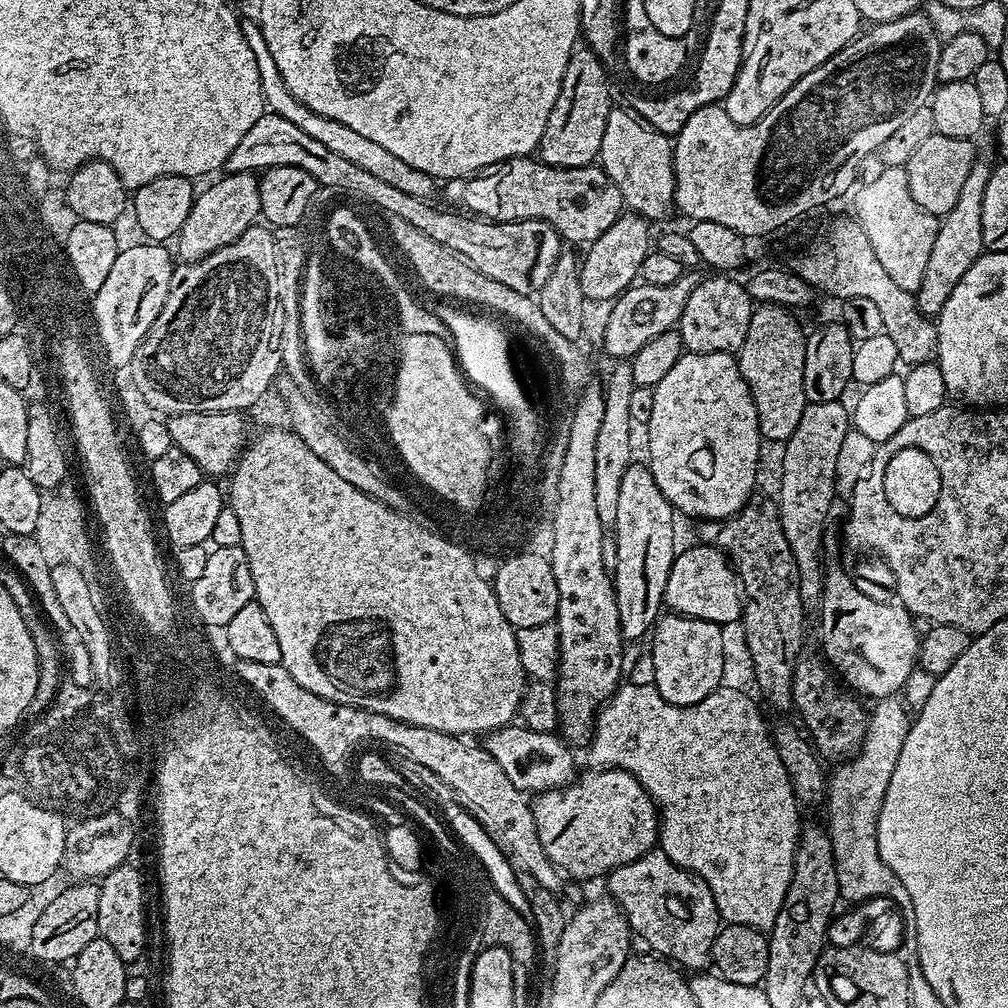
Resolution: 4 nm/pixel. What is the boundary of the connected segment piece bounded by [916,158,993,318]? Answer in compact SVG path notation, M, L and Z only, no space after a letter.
M984 158L977 159L972 165L966 183L958 192L954 207L945 214L938 226L937 238L934 239L933 250L927 259L922 284L916 291L918 310L929 318L939 317L942 306L946 306L946 298L954 291L954 286L962 282L962 274L974 266L974 262L985 251L982 242L982 198L986 198L986 182L990 182L993 165L987 164Z

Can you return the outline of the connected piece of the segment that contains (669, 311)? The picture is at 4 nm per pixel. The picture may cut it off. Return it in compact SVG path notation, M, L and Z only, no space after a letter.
M692 270L685 271L678 282L670 282L670 286L650 286L643 282L637 282L621 292L616 297L608 317L604 320L604 348L620 362L627 361L635 352L642 350L650 338L656 338L658 334L671 332L677 327L682 318L682 310L686 307L686 300L690 298L691 291L698 283L697 273Z

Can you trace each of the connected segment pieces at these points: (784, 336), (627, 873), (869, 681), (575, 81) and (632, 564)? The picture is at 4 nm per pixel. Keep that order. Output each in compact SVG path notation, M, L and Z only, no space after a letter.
M761 304L755 309L750 318L746 340L738 351L740 373L748 389L752 392L754 406L758 410L760 434L765 440L787 441L801 421L803 408L809 402L804 389L804 367L806 366L806 332L800 329L800 324L795 320L789 309L780 307L779 304Z
M653 850L642 858L608 873L606 883L608 883L607 895L619 905L631 931L637 937L640 935L653 948L649 949L657 957L684 970L704 970L712 964L712 947L717 934L720 933L722 921L706 882L696 873L687 872L686 869L677 866L665 852Z
M828 568L824 572L824 602L821 606L820 620L822 627L818 633L818 640L824 643L823 659L835 669L839 679L861 697L896 696L899 688L911 678L912 671L917 671L921 637L918 632L916 634L917 621L912 613L907 612L904 605L899 602L883 604L866 598L862 590L854 587L852 577L847 571L843 572L840 568L830 570Z
M580 46L573 51L562 78L562 86L558 90L558 98L542 130L538 153L543 163L555 168L581 168L599 157L606 118L614 107L612 96L608 93L608 76L604 68L605 61L591 48Z
M644 462L629 464L618 490L618 518L614 525L616 566L611 569L616 587L618 622L625 641L640 640L651 633L662 615L666 578L678 551L672 503L658 490L652 469Z

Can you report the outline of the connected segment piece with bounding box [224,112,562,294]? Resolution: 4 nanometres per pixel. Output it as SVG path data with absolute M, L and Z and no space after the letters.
M265 112L250 126L249 133L245 135L235 146L234 151L230 154L225 164L225 171L232 175L234 173L242 173L249 171L264 172L269 168L277 168L278 166L294 166L300 168L310 174L321 187L336 188L338 190L346 190L348 192L356 192L362 196L366 196L367 200L374 202L378 207L382 208L385 215L399 216L405 219L409 224L424 232L428 238L436 243L444 246L453 254L457 254L466 263L481 271L489 278L494 278L497 282L502 282L505 286L510 286L511 289L525 292L529 294L539 293L540 288L546 284L546 280L550 276L551 270L554 269L554 264L558 260L561 239L558 233L554 230L554 226L550 226L550 222L545 220L511 220L510 222L493 222L483 218L477 218L471 214L456 213L459 211L445 208L440 210L430 204L425 199L410 196L401 190L397 190L394 186L390 186L381 179L373 176L373 174L363 170L340 156L332 152L327 147L323 146L316 139L310 137L302 129L289 120L282 118L271 112Z

